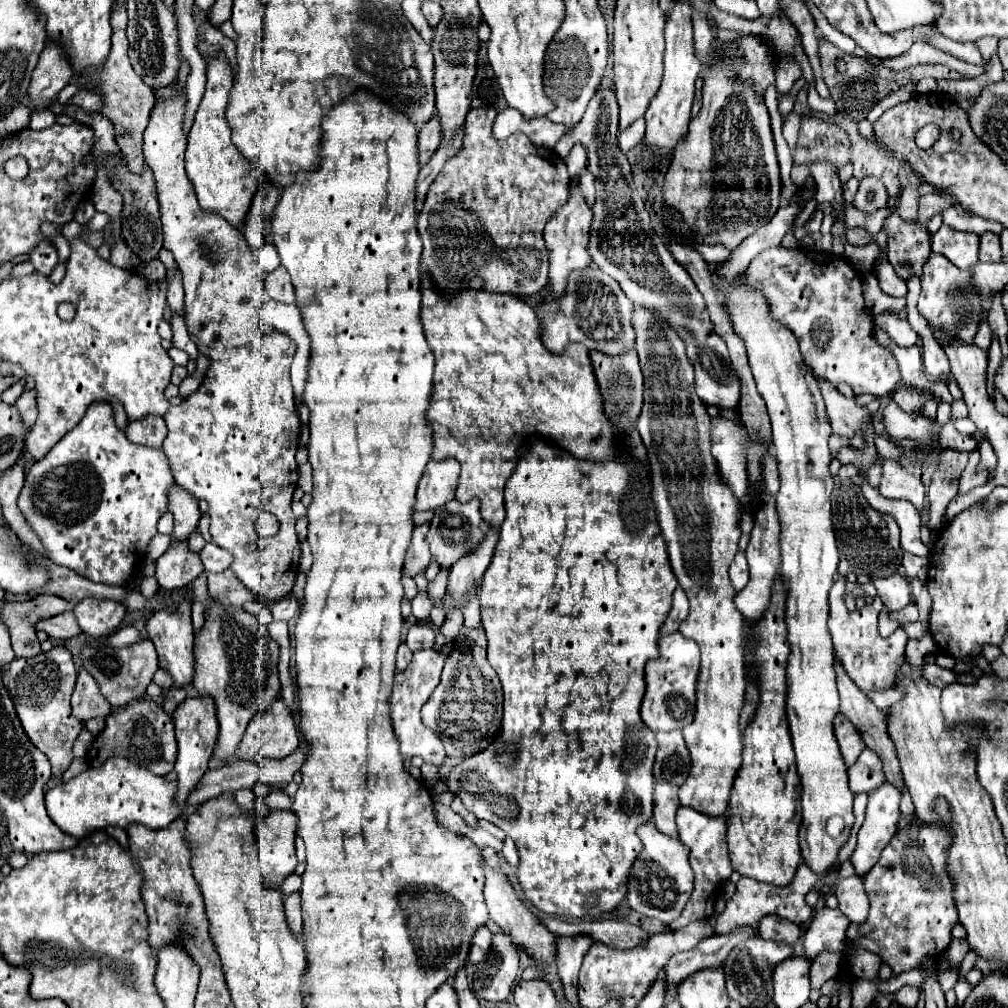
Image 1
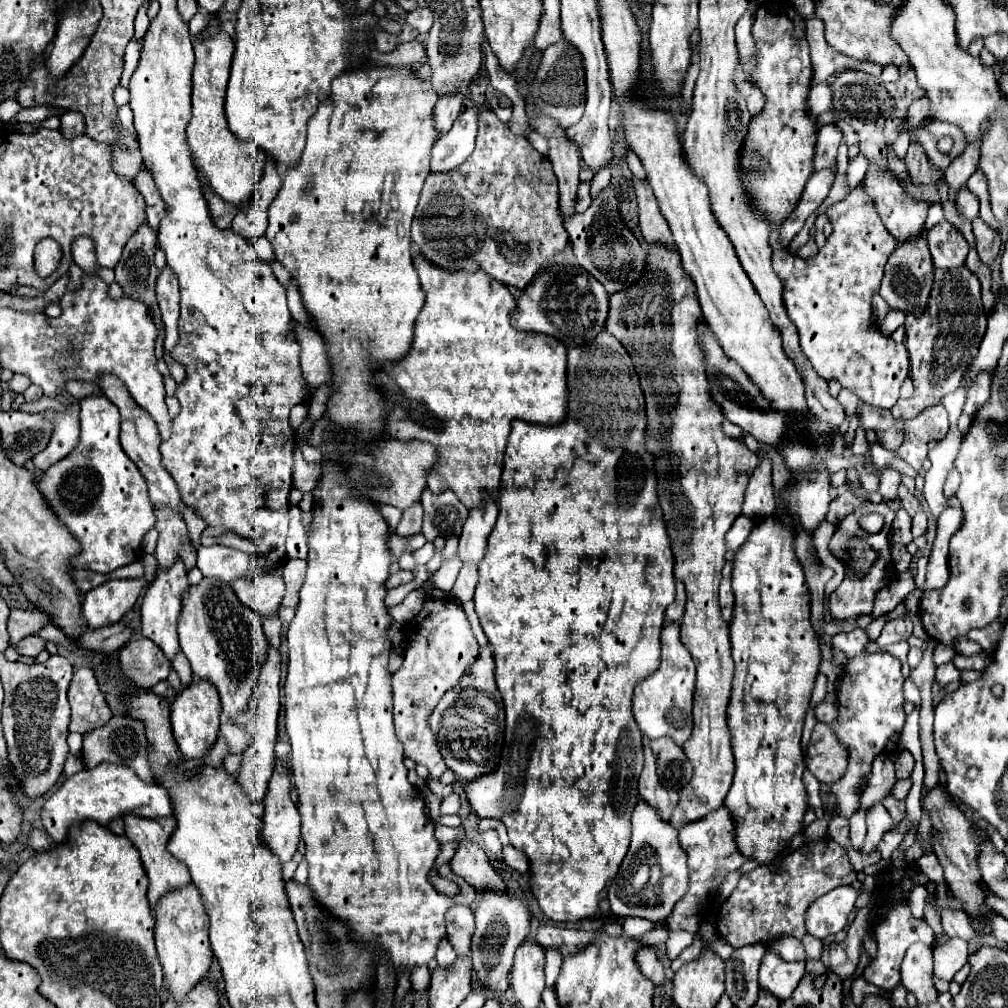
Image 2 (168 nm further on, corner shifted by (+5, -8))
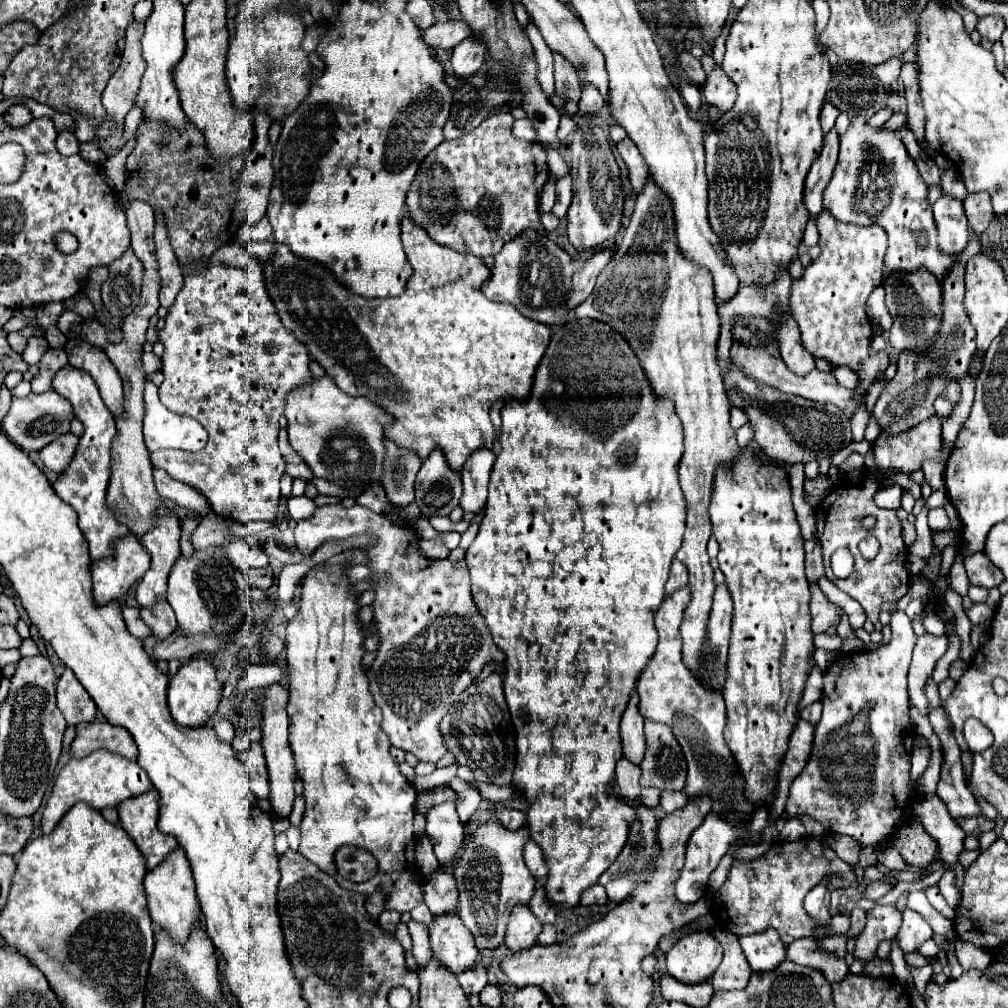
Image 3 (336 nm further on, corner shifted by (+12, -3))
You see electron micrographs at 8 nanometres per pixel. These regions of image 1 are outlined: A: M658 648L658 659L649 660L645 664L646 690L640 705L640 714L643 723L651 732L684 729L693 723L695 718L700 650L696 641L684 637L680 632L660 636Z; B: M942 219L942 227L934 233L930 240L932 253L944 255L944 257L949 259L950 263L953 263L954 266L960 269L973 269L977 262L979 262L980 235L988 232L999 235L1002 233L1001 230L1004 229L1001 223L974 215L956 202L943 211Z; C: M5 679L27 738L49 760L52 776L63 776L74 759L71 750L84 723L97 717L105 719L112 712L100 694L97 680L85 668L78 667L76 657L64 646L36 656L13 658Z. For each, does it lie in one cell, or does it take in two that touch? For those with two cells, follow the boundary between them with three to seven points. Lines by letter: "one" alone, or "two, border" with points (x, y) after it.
A: one
B: two, border (943, 223), (953, 229), (969, 231), (979, 236)
C: two, border (79, 667), (69, 703), (71, 713), (83, 724)

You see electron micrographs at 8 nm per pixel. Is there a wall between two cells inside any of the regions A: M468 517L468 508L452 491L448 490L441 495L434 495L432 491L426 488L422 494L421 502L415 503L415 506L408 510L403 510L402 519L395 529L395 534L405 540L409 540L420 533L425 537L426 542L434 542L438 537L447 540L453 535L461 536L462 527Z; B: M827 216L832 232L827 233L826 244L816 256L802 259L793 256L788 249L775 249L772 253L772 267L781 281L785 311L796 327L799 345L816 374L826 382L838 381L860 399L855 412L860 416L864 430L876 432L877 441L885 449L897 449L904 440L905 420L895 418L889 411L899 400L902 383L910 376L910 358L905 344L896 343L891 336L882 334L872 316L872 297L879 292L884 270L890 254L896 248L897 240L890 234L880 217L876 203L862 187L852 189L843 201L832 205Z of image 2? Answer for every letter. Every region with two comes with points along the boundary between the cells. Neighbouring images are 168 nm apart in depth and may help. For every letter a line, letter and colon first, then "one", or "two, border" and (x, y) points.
A: two, border (421, 502), (422, 517), (421, 532)
B: two, border (859, 402), (863, 401), (876, 407), (889, 409)

